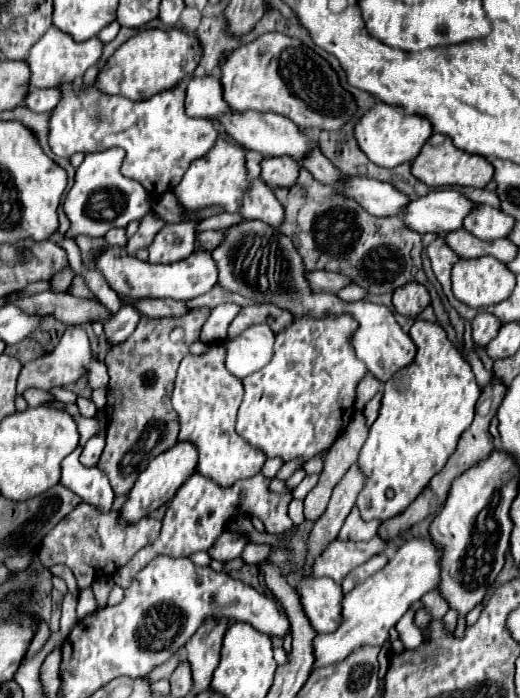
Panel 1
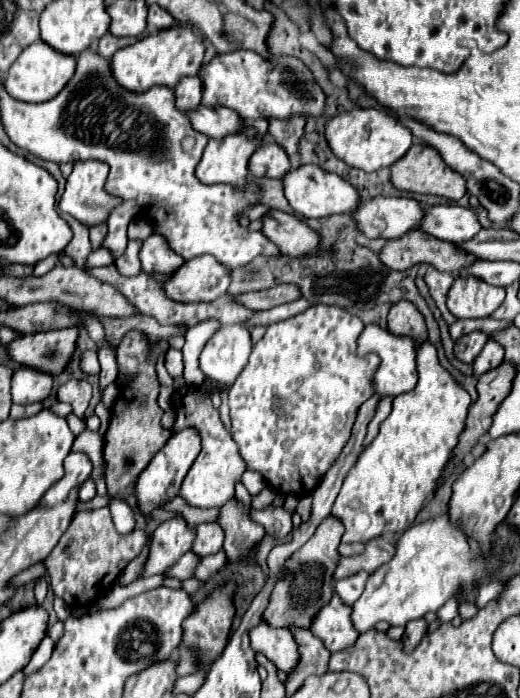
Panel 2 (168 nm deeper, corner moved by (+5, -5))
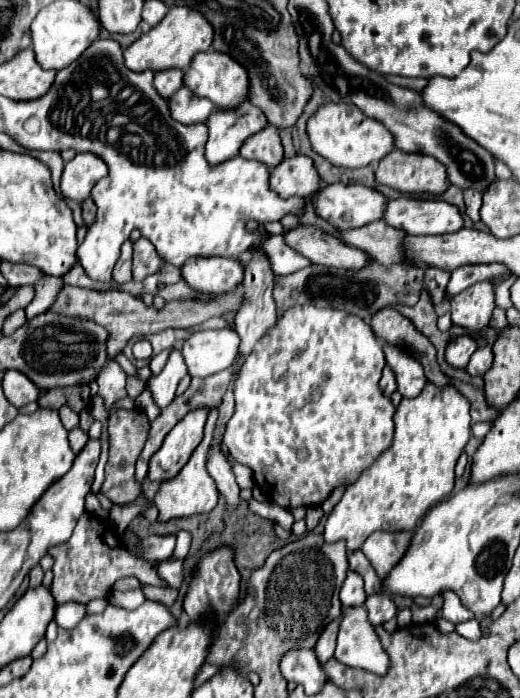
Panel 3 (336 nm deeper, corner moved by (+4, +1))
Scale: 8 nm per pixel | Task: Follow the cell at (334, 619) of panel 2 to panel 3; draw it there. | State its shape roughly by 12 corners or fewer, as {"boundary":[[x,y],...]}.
{"boundary":[[364,606],[342,610],[334,654],[342,664],[386,674],[388,654]]}

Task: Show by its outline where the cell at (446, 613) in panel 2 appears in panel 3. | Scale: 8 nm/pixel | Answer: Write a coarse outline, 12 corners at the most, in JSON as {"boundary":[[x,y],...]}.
{"boundary":[[454,592],[444,594],[442,616],[454,624],[474,618]]}

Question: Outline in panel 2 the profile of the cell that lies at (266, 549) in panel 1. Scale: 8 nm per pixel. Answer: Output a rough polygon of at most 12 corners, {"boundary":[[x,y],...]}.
{"boundary":[[225,552],[205,556],[193,578],[205,582],[225,566]]}

